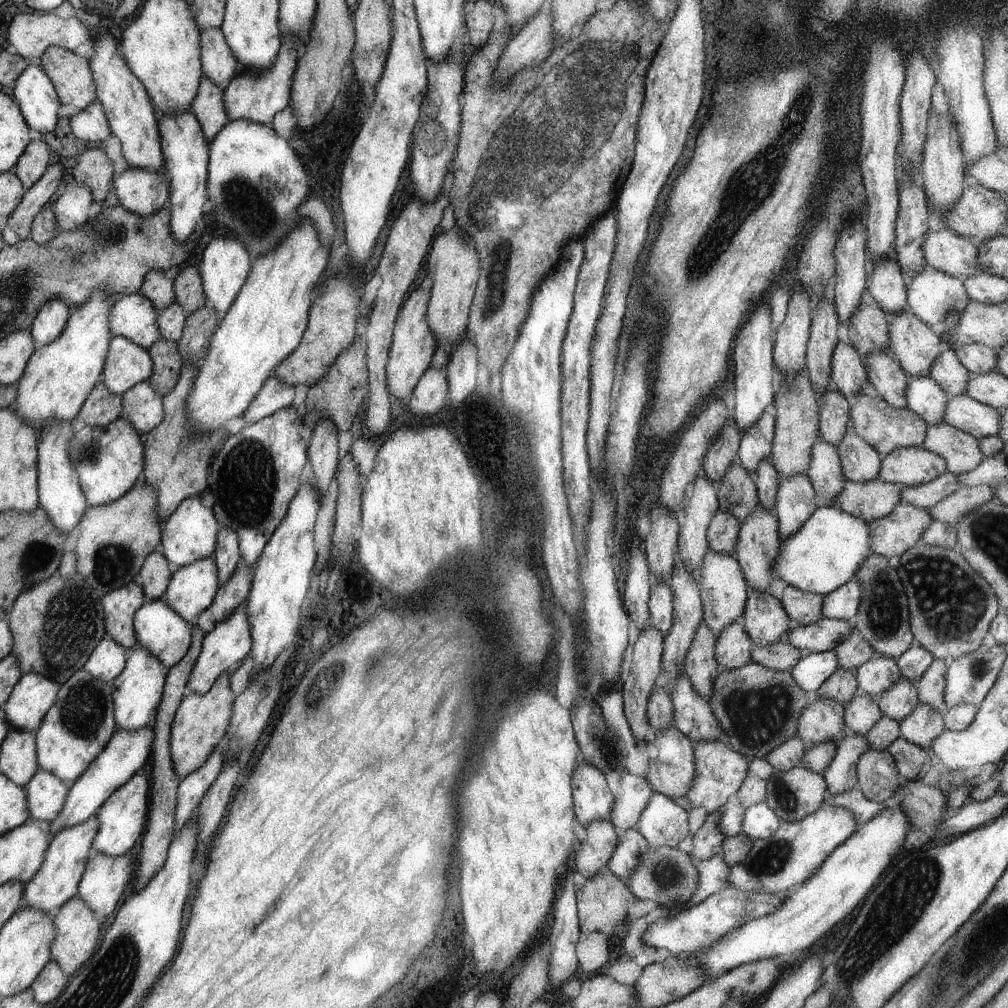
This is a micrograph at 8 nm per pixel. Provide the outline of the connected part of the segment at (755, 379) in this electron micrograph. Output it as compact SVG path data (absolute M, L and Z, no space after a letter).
M758 304L758 308L752 312L748 322L740 328L736 342L734 342L734 398L736 404L732 417L738 424L740 433L746 432L748 426L756 424L758 416L766 410L768 404L774 403L776 390L780 388L780 372L775 368L773 360L772 333L772 308L766 308L764 304Z

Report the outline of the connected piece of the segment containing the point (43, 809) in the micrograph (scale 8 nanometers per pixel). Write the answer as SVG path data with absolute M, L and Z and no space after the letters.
M39 770L35 777L26 784L27 803L30 818L52 822L63 811L70 784L45 770Z

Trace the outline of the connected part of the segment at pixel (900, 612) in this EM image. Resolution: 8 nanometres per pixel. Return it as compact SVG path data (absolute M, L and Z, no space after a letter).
M868 554L860 564L854 580L860 582L864 594L860 598L858 614L853 623L855 630L872 646L873 651L888 658L898 658L912 646L911 622L908 622L908 596L903 582L898 580L896 568L890 568L888 558L880 554Z

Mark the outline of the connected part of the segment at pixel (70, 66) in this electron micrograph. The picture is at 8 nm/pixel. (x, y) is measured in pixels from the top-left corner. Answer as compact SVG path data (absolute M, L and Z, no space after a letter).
M50 46L37 61L51 81L55 82L60 102L74 106L80 111L90 107L96 100L98 89L86 58L61 47Z

